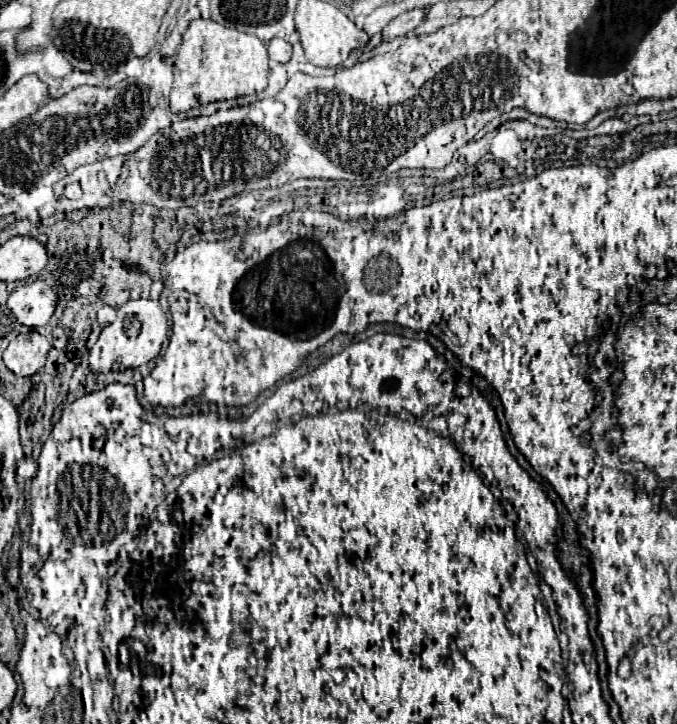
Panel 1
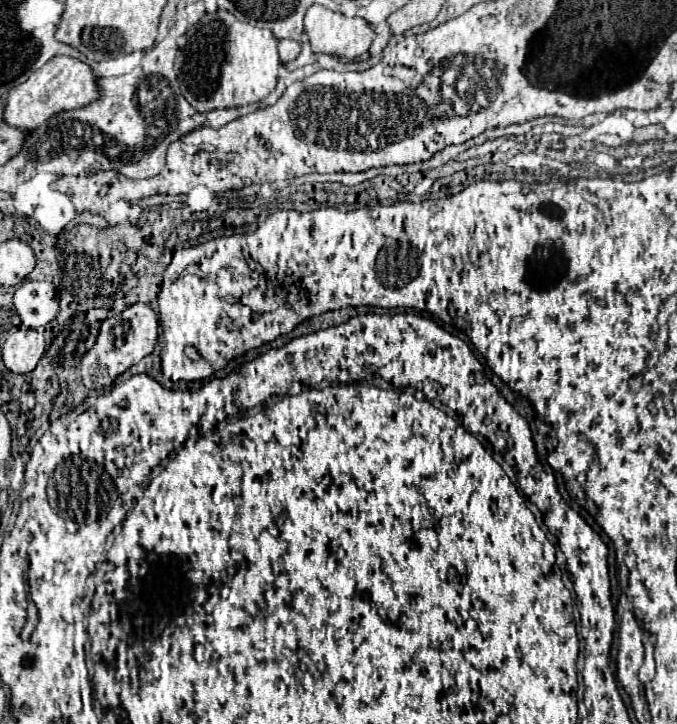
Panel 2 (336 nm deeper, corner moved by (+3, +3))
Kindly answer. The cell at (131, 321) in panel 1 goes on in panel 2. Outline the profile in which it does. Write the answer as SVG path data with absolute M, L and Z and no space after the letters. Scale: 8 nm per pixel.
M135 303L135 305L127 307L121 315L105 319L93 349L87 351L85 357L81 359L83 385L87 389L95 389L95 391L111 389L117 375L121 375L131 365L139 363L145 355L149 355L153 351L153 347L157 343L157 329L159 329L157 315L145 303Z

